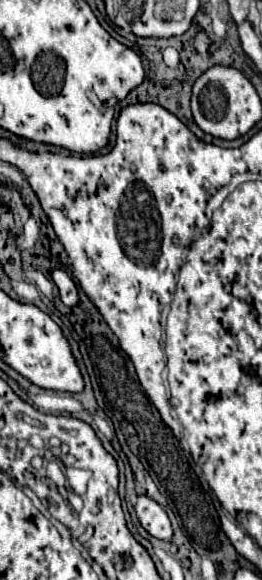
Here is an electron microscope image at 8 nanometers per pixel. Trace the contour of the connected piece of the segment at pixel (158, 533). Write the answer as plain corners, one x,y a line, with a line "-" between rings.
140,494
136,500
136,514
140,518
140,524
148,530
150,536
158,540
170,540
172,538
172,526
166,510
152,498

